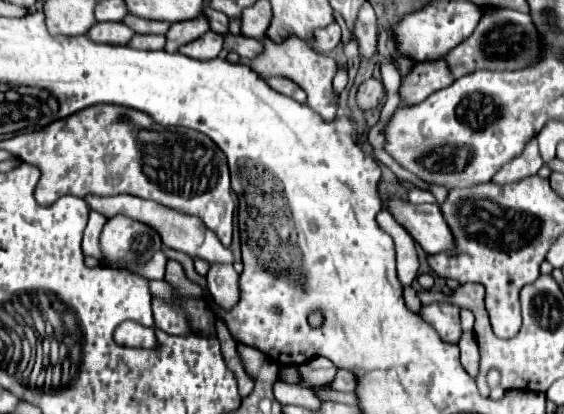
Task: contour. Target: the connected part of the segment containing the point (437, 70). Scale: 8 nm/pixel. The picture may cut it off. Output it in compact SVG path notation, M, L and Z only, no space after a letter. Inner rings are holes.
M444 60L418 62L416 68L410 68L408 74L402 76L398 96L404 106L420 104L430 94L450 86L452 82L454 82L454 78Z

